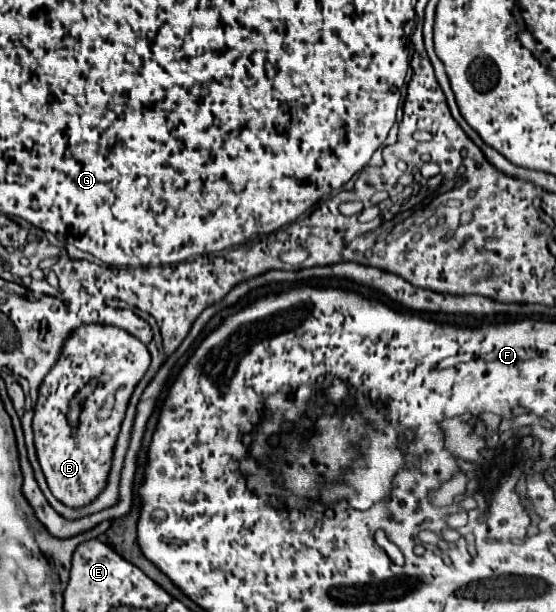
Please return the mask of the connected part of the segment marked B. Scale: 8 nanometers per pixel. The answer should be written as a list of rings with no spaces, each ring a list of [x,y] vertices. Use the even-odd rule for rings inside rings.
[[[85,325],[81,329],[77,329],[65,343],[63,355],[59,359],[59,363],[49,371],[49,375],[45,377],[45,381],[39,387],[39,401],[35,405],[35,417],[33,417],[33,431],[35,431],[35,447],[37,447],[37,457],[41,463],[41,469],[47,477],[47,485],[51,489],[51,493],[67,507],[85,507],[89,503],[93,503],[103,489],[107,487],[107,477],[111,471],[111,461],[113,461],[113,451],[115,451],[115,441],[119,437],[121,431],[121,423],[125,419],[125,411],[129,405],[129,399],[137,387],[137,383],[143,379],[143,375],[149,369],[149,351],[145,349],[145,345],[135,339],[133,335],[129,335],[123,329],[117,327],[107,327],[107,325]],[[89,381],[97,381],[95,391],[91,393],[91,397],[85,401],[85,413],[81,415],[79,421],[79,435],[73,437],[73,427],[67,421],[67,413],[69,413],[69,401],[89,383]],[[113,395],[113,409],[111,415],[107,419],[99,419],[99,409],[103,407],[105,399]]]

